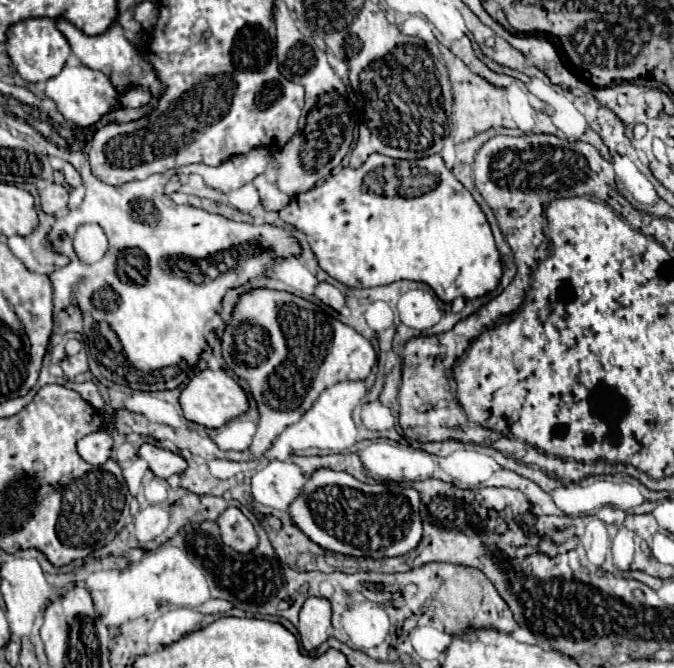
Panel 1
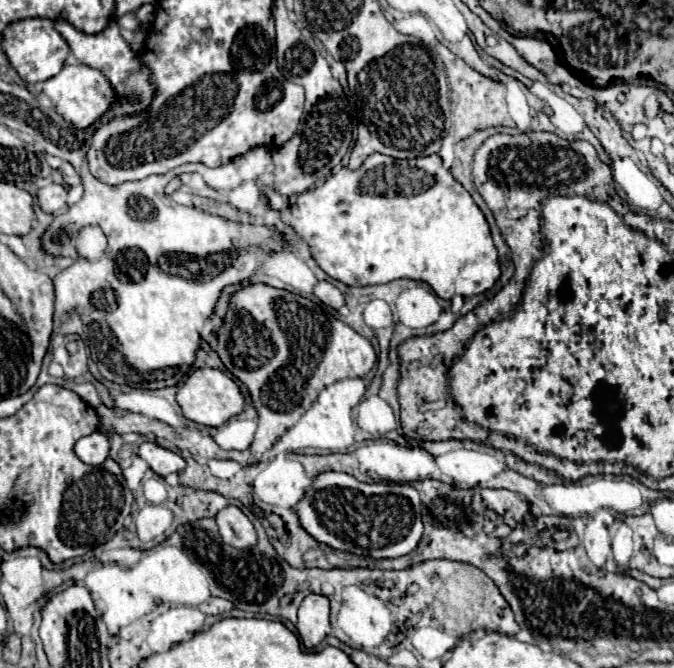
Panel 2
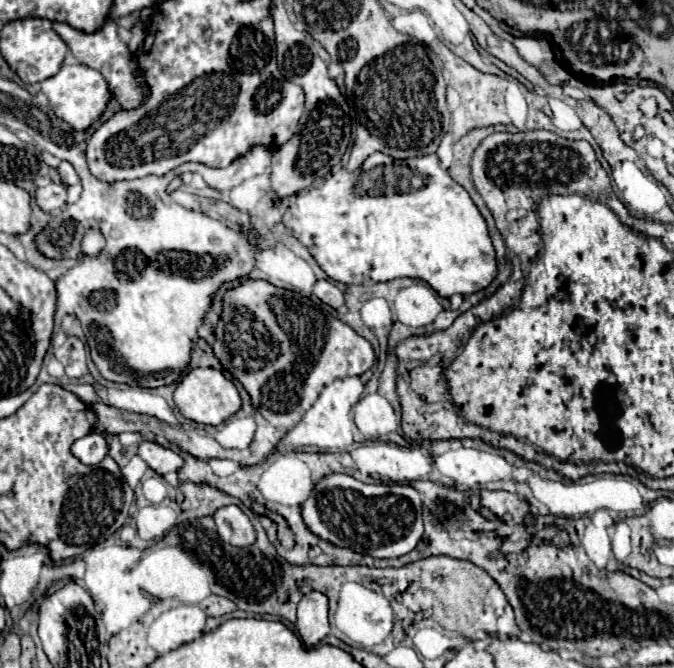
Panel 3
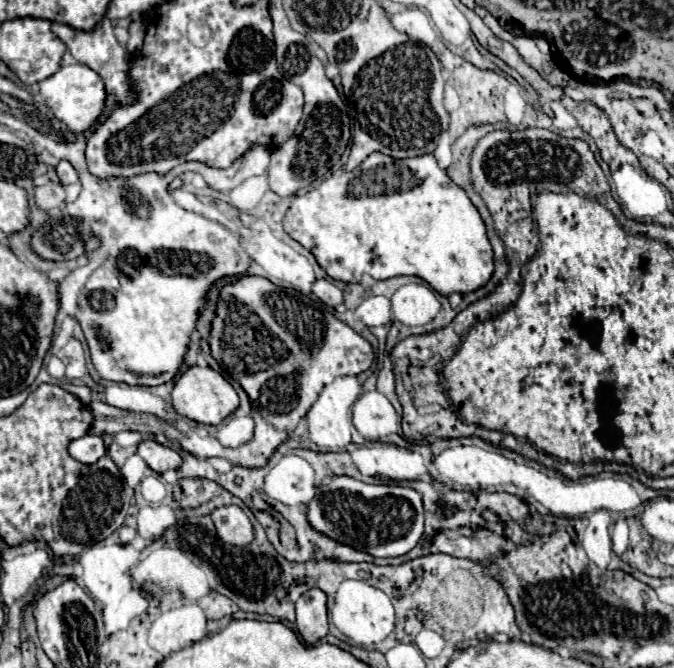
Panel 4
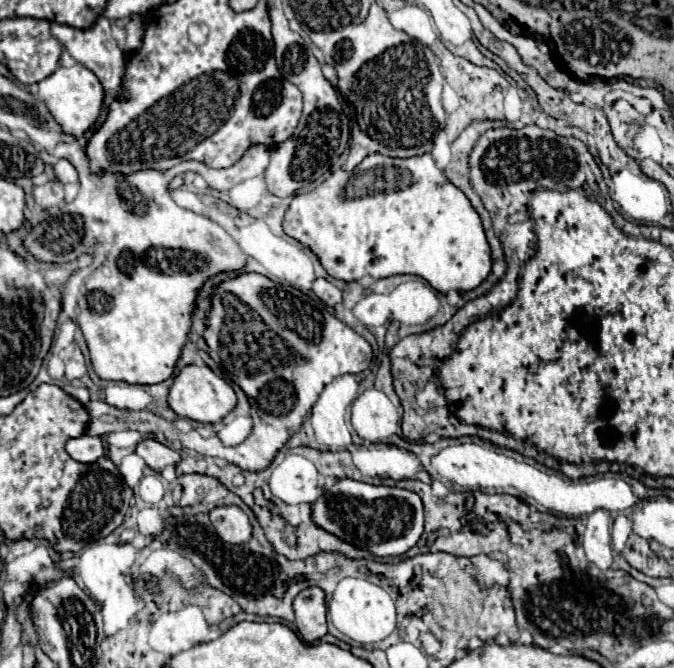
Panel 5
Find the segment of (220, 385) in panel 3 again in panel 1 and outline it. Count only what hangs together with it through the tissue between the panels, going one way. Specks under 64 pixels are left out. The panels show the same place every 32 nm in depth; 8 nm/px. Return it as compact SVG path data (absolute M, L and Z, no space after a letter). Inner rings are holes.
M202 370L198 372L182 390L180 394L180 406L184 410L184 418L196 424L202 424L206 428L220 428L226 422L230 422L232 418L238 418L240 414L248 412L250 404L248 404L248 396L242 390L242 386L228 376L224 370Z

